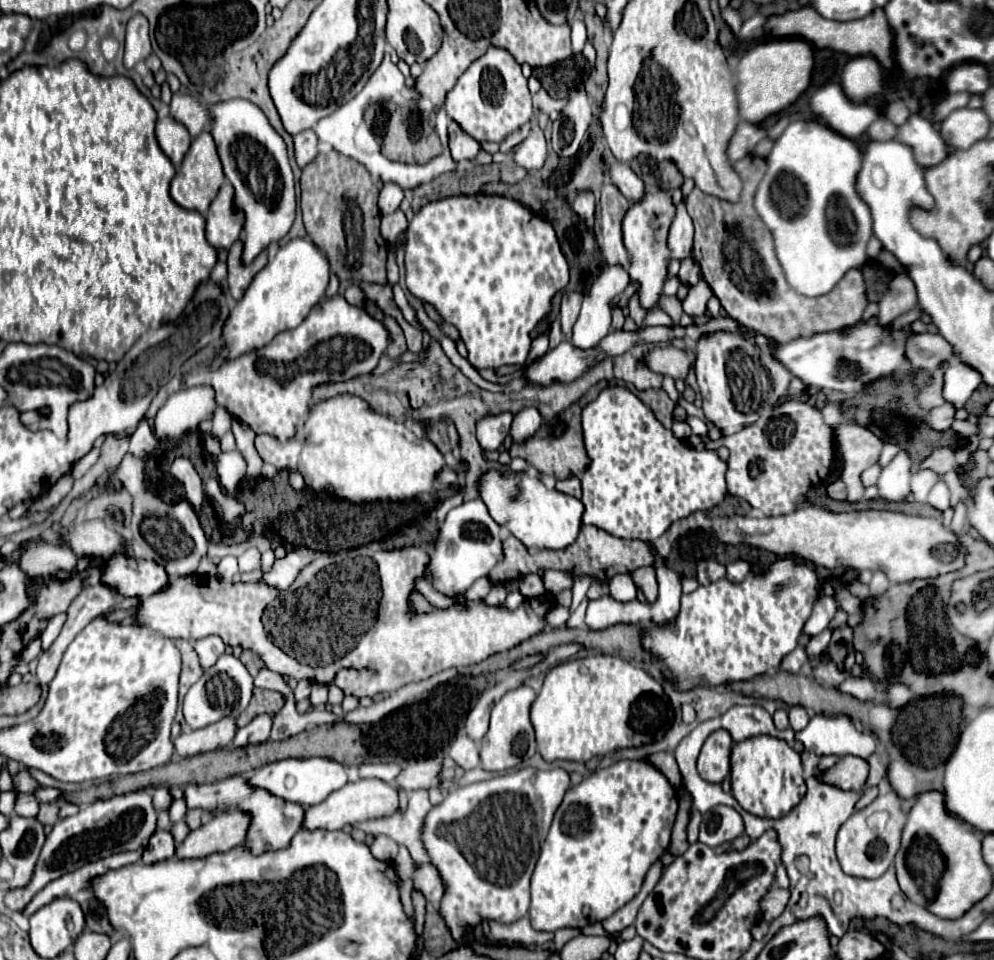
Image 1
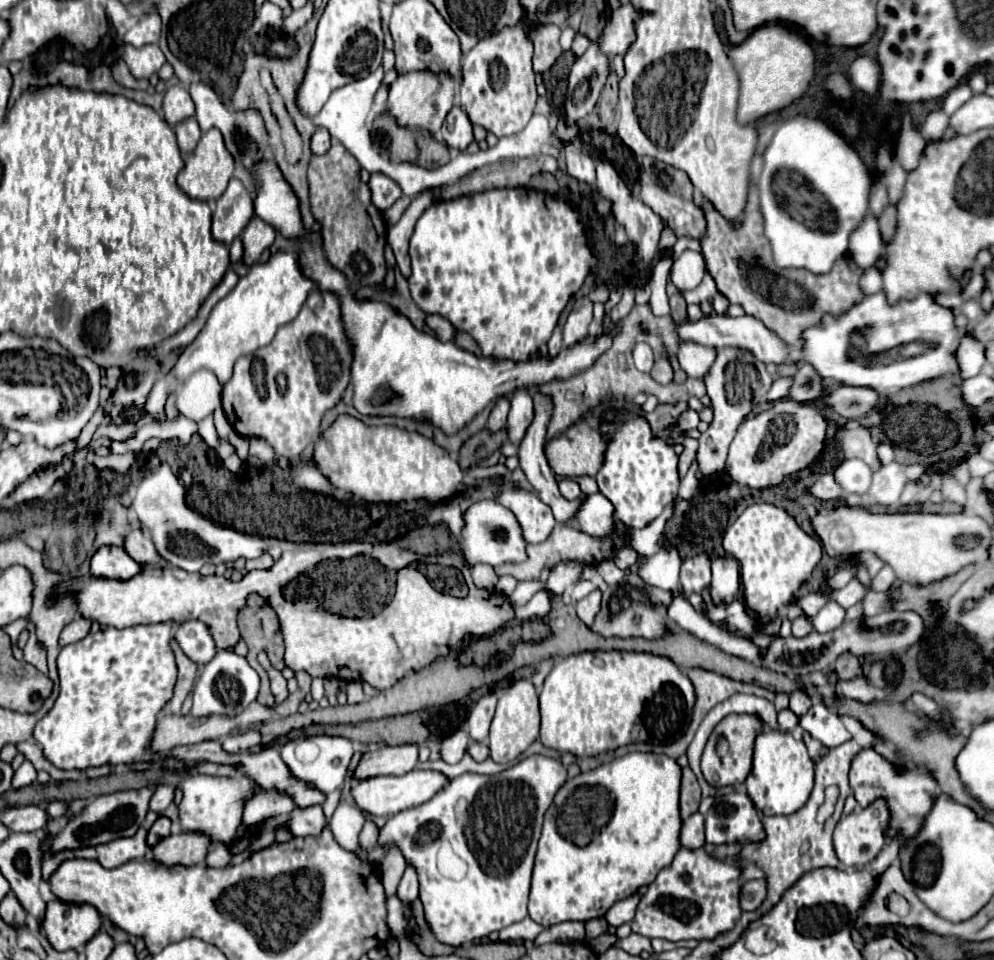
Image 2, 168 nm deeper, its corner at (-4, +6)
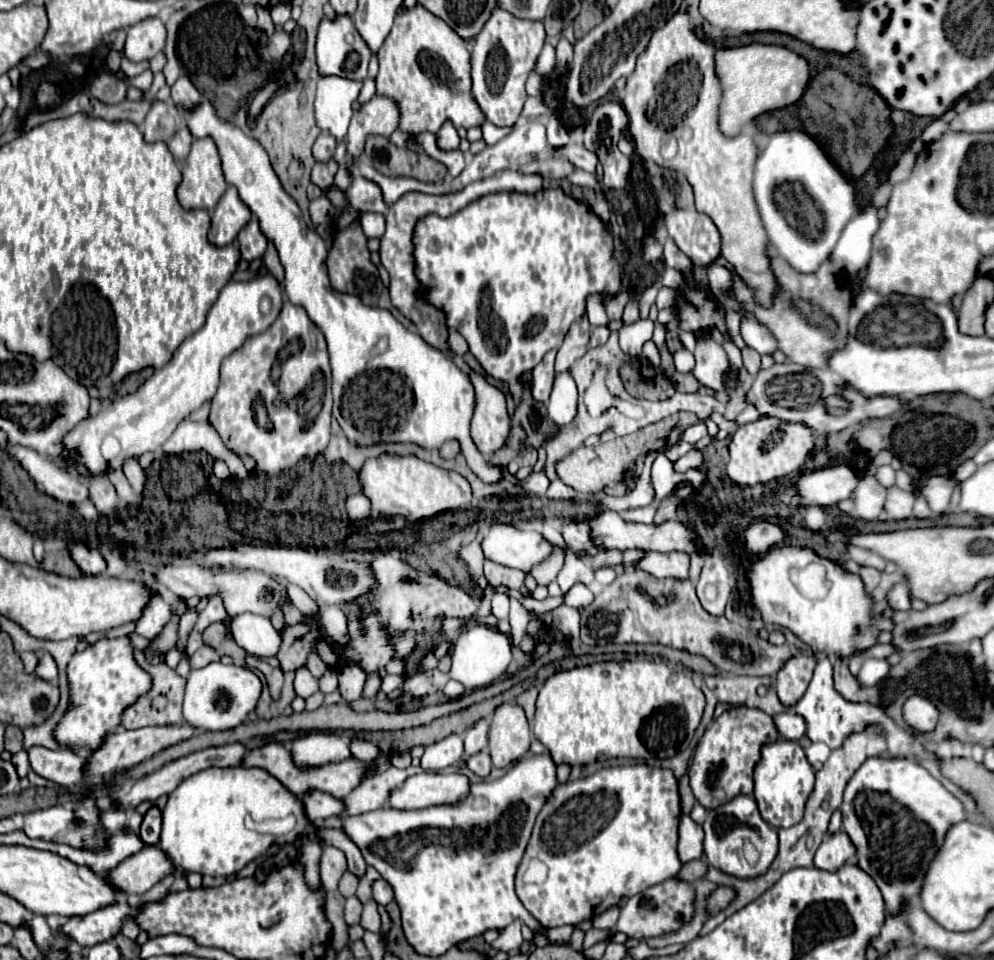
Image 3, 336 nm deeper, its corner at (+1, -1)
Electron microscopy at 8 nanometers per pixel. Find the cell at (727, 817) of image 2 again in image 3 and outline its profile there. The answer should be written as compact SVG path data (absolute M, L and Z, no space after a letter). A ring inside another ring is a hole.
M739 795L735 799L731 799L729 803L721 805L719 809L711 809L707 811L707 819L703 823L703 831L705 831L705 855L709 859L709 863L729 875L735 877L757 877L763 875L771 861L777 855L777 829L773 829L769 823L765 823L757 811L757 803L751 795ZM749 839L757 851L759 851L759 861L755 865L751 865L745 857L743 857L743 841Z

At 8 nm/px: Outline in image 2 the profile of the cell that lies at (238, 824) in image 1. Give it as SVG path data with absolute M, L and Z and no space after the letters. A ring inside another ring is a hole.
M170 834L150 848L152 858L164 866L196 866L208 854L210 840L204 834Z

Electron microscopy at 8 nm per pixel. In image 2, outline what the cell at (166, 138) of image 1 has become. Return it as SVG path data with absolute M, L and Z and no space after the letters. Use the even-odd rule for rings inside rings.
M186 118L184 122L174 126L176 138L178 138L178 146L182 154L188 154L196 148L198 140L200 140L200 128L196 126L196 118Z

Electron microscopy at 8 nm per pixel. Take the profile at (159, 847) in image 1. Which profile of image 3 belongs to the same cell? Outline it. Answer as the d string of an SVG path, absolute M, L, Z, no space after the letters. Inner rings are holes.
M157 807L149 809L149 813L145 815L145 819L141 823L139 837L143 839L145 845L157 845L159 843L159 837L161 837L161 811Z

